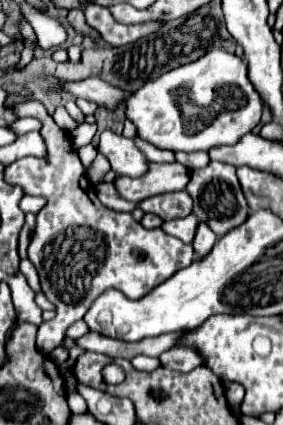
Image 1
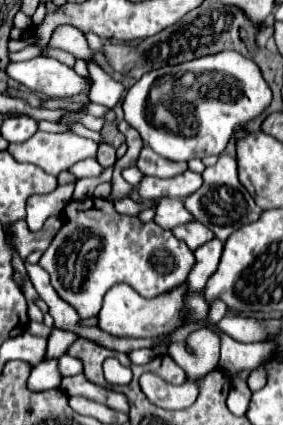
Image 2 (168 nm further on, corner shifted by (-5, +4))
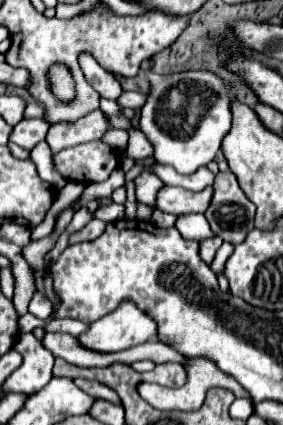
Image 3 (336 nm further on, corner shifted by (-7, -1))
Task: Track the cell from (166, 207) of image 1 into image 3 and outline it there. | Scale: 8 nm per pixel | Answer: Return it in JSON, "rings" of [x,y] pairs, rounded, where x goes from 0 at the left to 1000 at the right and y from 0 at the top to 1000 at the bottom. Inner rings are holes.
{"rings":[[[389,478],[382,487],[360,487],[360,492],[332,496],[332,511],[360,515],[360,520],[417,520],[417,515],[445,511],[445,492],[438,492],[438,482]]]}

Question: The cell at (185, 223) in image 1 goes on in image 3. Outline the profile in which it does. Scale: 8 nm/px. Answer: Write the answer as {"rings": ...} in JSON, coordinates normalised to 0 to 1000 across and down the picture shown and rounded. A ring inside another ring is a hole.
{"rings":[[[735,558],[735,562],[714,562],[707,567],[707,605],[714,605],[714,614],[721,619],[749,619],[749,605],[756,605],[756,595],[763,595],[763,586],[784,576],[784,567],[777,567],[777,558]]]}

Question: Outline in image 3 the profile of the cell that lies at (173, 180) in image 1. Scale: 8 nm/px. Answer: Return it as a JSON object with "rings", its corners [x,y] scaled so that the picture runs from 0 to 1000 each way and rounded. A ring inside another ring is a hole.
{"rings":[[[572,440],[551,459],[551,492],[587,501],[714,501],[749,464],[749,440],[714,449],[657,449],[636,440]]]}

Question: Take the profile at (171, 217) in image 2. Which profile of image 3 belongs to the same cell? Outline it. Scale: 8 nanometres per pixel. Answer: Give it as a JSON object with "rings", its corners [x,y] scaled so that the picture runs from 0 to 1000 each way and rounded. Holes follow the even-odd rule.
{"rings":[[[657,501],[657,506],[622,506],[622,525],[615,534],[636,544],[636,553],[650,553],[657,562],[693,562],[714,567],[749,548],[728,511],[714,501]]]}

